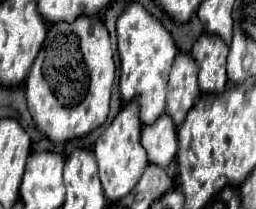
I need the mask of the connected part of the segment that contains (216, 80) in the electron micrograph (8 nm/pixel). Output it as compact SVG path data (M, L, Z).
M202 34L192 46L192 56L200 66L200 90L208 94L224 92L226 88L226 54L228 46L216 34Z

